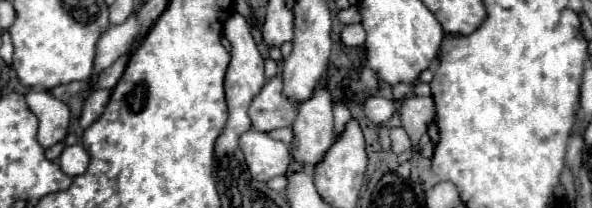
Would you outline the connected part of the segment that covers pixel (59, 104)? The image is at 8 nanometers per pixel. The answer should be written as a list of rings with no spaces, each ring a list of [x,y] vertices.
[[[35,89],[25,95],[25,101],[39,119],[37,141],[45,149],[63,141],[71,123],[69,107],[63,101],[55,99],[49,91],[35,91]]]

